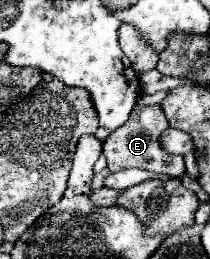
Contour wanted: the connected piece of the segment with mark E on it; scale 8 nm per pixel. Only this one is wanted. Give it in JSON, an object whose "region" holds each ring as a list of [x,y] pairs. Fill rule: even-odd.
{"region":[[[160,104],[134,106],[128,122],[120,130],[114,130],[108,136],[108,140],[104,142],[104,154],[108,158],[110,172],[118,172],[118,170],[124,170],[124,168],[142,168],[142,170],[170,174],[174,178],[180,178],[186,172],[184,158],[160,150],[158,138],[166,128],[168,128],[168,120],[166,120],[166,114],[164,114]]]}

